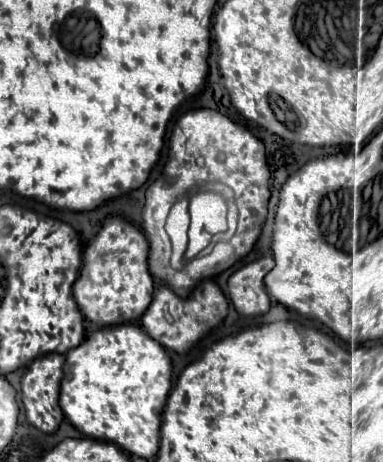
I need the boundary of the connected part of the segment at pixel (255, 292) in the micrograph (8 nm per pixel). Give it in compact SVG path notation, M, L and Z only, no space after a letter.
M261 257L237 269L229 277L229 295L241 315L259 315L269 311L269 295L265 289L265 275L273 269L273 257Z

